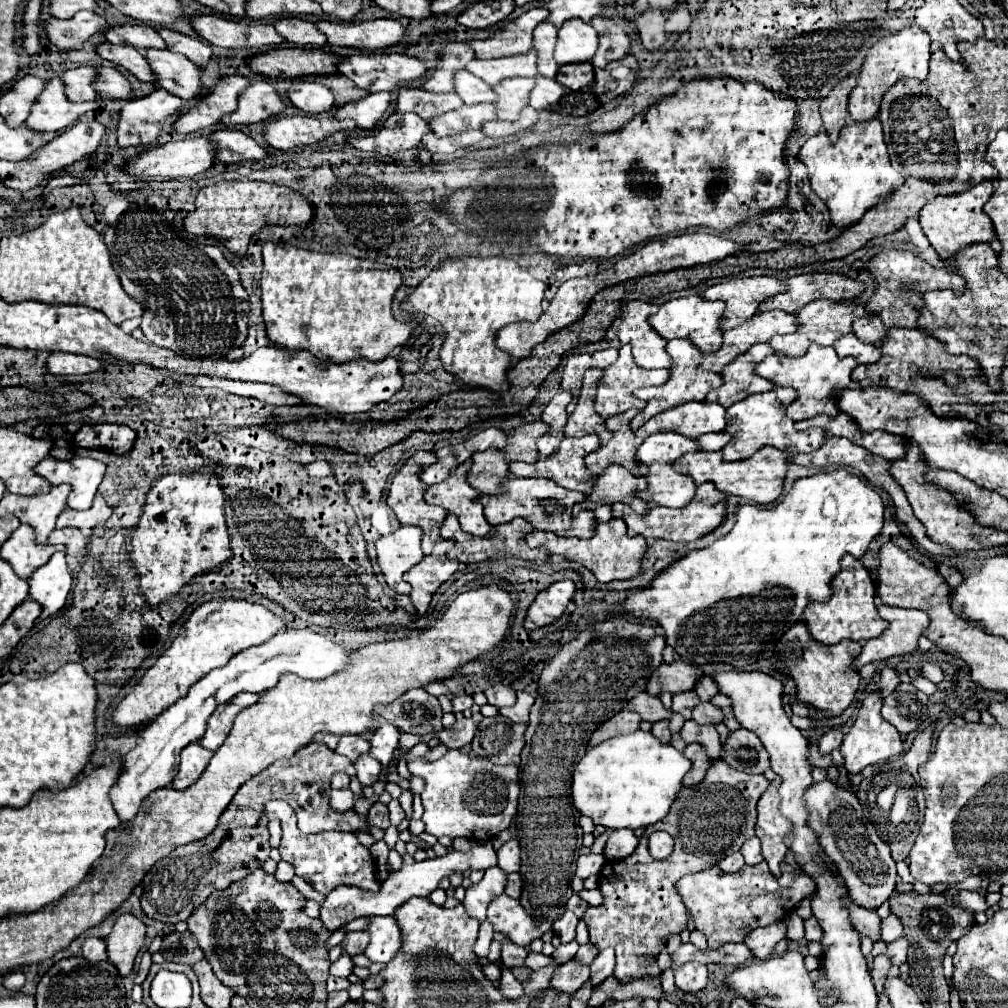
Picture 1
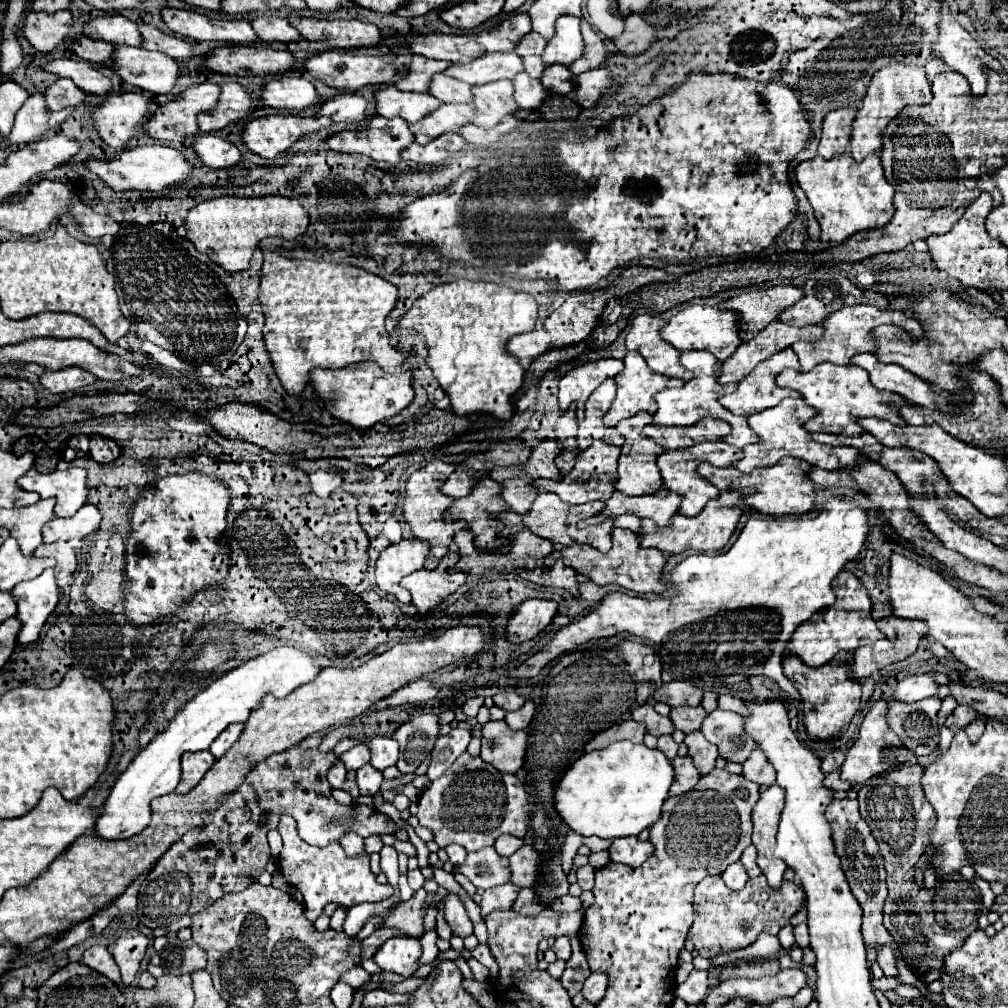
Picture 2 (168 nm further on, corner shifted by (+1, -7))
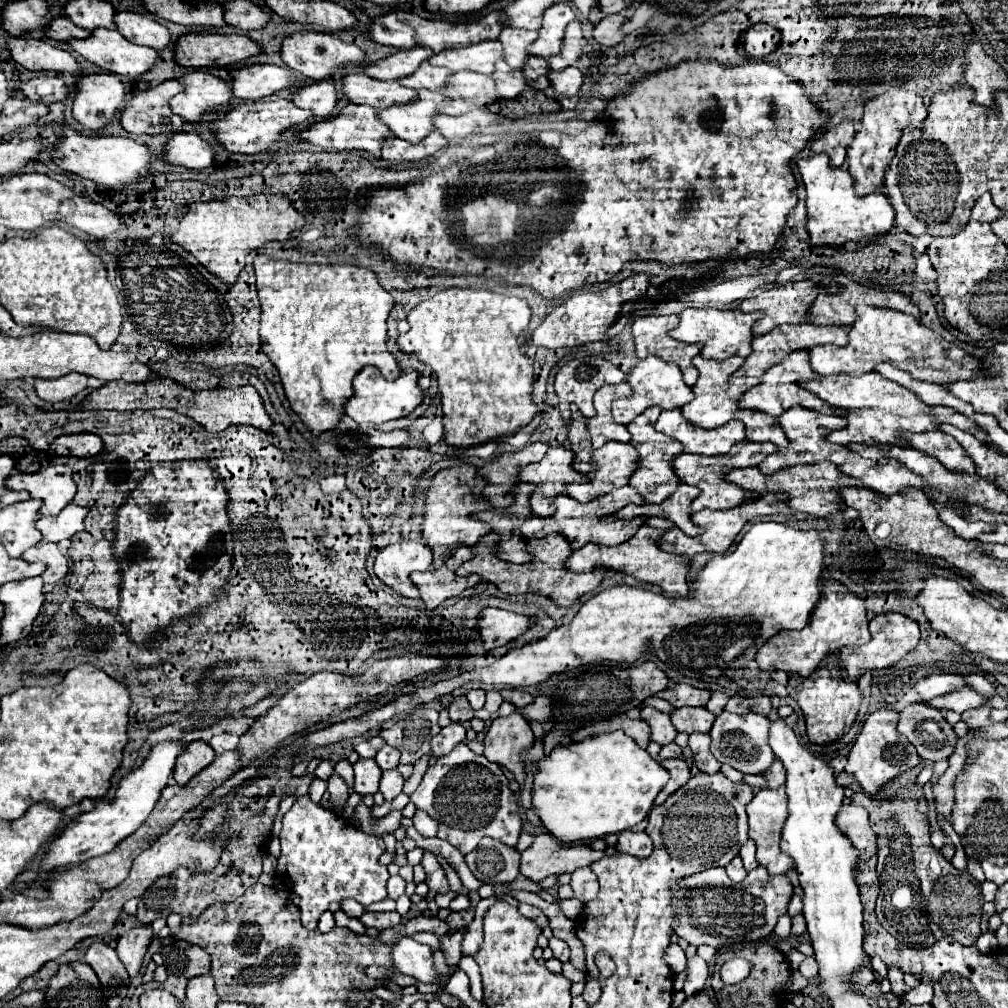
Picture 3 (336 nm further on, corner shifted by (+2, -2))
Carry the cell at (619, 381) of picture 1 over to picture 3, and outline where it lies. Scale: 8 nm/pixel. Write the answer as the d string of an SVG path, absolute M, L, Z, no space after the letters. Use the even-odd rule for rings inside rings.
M647 356L645 360L639 360L637 366L631 370L627 382L633 388L633 396L613 402L613 418L623 426L627 426L645 408L661 406L663 410L673 410L673 408L681 408L683 404L687 404L687 402L691 402L695 398L691 388L683 382L683 374L681 374L679 366L673 364L673 362L665 362L665 360L657 358L657 356Z

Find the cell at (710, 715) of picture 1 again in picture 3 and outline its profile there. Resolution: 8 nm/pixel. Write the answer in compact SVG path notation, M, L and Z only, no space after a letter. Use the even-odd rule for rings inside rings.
M721 712L717 718L715 718L715 724L711 728L711 752L713 756L723 762L723 764L729 764L733 766L735 770L743 772L743 774L763 774L769 764L775 760L775 754L773 750L769 748L769 726L771 726L771 720L763 714L757 714L757 712L749 712L745 716L739 716L739 714L731 714L731 712ZM749 746L755 748L755 756L749 758Z

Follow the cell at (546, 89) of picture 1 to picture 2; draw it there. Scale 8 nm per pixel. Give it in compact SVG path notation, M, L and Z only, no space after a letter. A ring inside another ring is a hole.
M520 73L512 79L514 83L514 99L520 109L538 109L546 99L546 89L542 87L540 79L532 79L528 73Z

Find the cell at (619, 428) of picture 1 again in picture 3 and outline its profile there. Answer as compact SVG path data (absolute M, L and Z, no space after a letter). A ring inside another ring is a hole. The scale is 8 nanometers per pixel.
M649 408L645 410L641 416L637 416L637 420L633 420L627 430L631 432L631 444L641 452L641 470L637 470L631 478L631 486L637 488L641 492L641 496L649 502L649 504L661 504L663 500L667 500L679 486L679 476L673 470L673 460L677 454L683 454L685 448L683 444L679 444L677 440L673 440L671 436L665 436L661 432L657 432L653 428L653 424L657 422L661 414L661 408Z

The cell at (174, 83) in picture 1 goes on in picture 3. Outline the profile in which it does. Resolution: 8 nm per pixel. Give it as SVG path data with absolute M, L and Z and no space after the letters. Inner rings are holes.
M95 28L85 40L71 38L69 46L101 70L127 78L135 78L151 70L159 56L157 50L131 44L117 30L107 28Z

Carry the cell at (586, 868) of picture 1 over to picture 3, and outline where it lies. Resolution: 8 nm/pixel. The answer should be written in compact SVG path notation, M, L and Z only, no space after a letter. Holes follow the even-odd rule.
M579 868L571 874L571 888L575 892L575 898L581 900L583 904L597 898L599 892L599 884L597 884L597 876L591 872L591 868Z

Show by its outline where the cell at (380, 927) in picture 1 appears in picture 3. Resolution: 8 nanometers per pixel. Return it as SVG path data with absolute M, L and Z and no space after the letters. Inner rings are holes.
M401 938L393 948L393 960L401 974L409 974L421 982L439 980L439 972L433 966L433 948L419 944L413 938Z

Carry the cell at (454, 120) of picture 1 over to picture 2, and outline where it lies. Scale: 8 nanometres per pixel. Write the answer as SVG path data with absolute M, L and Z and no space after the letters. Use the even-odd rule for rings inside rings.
M470 103L442 105L442 109L436 109L434 113L430 113L430 117L424 117L424 121L410 125L410 131L416 135L416 141L420 145L426 145L446 131L460 131L464 125L472 123L474 119L476 119L476 109Z

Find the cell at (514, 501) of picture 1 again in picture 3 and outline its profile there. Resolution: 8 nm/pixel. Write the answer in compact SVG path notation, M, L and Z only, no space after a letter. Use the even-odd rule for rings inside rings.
M625 486L625 488L617 488L615 492L611 492L609 496L605 498L597 498L589 504L581 504L569 496L557 496L555 500L555 506L557 506L557 512L555 516L547 518L545 524L547 524L547 534L553 534L553 532L559 532L559 534L565 534L569 538L569 542L573 544L573 548L583 548L585 544L591 542L591 526L597 526L601 518L605 516L615 516L623 506L627 504L645 504L645 500L641 498L641 494L631 488L631 486Z

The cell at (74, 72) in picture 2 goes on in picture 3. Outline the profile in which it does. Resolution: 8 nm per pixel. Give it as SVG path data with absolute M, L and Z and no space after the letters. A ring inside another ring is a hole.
M9 36L7 48L11 58L27 70L37 70L37 72L53 70L59 74L69 72L73 76L81 74L75 58L69 52L55 48L43 40L33 40L25 36Z

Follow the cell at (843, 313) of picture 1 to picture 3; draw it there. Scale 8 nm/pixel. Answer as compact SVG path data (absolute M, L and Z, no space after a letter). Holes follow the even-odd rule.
M859 306L857 316L859 318L855 320L851 334L849 334L849 346L833 348L833 344L825 344L821 348L809 350L809 360L817 374L861 376L865 372L873 372L875 366L881 362L895 364L899 370L907 372L915 380L929 382L929 384L941 384L941 386L957 382L957 380L975 380L987 374L975 356L943 340L939 334L931 332L921 322L913 320L913 316L909 314L887 310L887 308Z

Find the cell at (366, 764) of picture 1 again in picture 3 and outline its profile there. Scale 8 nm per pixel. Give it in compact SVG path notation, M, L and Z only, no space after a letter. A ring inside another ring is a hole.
M359 758L355 764L355 782L353 782L353 792L365 796L365 794L375 794L379 790L379 780L381 780L381 768L377 766L375 760L363 760Z

